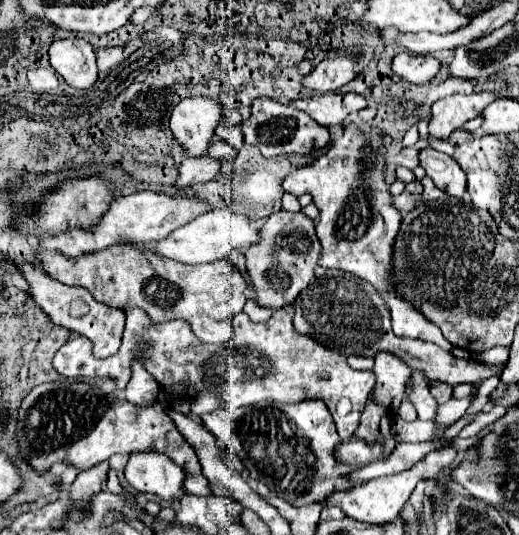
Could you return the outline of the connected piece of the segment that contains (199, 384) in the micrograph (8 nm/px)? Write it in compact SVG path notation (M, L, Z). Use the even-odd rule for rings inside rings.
M284 306L274 312L274 316L264 322L252 322L244 312L236 314L232 322L232 338L224 344L206 344L192 334L192 326L184 320L172 320L166 324L150 324L148 316L140 308L128 308L126 326L122 334L120 350L104 360L92 356L92 344L80 334L72 334L70 340L56 352L52 366L58 374L68 378L104 378L112 376L116 388L124 390L130 380L130 364L140 348L146 348L146 370L160 384L188 384L194 392L218 390L222 398L222 408L240 408L256 402L276 402L276 404L296 404L304 398L320 398L326 402L338 434L342 440L350 438L360 424L360 414L366 406L366 396L374 388L372 370L354 370L348 366L344 354L318 344L306 334L296 332L292 316L294 310Z

